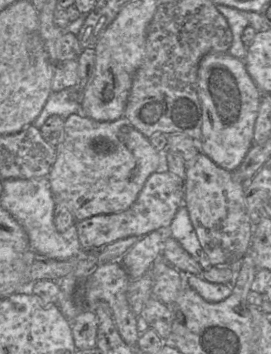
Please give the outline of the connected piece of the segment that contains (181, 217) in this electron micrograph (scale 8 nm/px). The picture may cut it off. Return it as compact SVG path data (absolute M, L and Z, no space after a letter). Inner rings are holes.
M184 204L178 209L171 225L162 227L158 231L161 234L163 243L169 237L174 238L194 260L199 255L200 250L204 253L191 223L189 212Z

